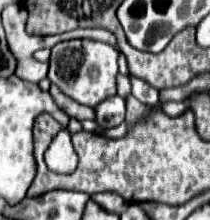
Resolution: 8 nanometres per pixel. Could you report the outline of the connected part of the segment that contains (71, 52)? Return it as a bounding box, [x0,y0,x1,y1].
[49,39,119,109]

